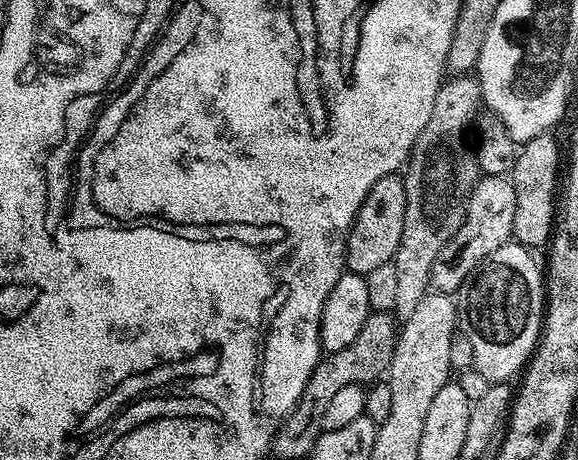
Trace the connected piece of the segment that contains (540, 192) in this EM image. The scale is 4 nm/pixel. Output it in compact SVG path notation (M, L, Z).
M545 134L523 141L516 153L516 161L510 173L514 186L516 209L512 234L515 243L524 245L529 250L537 250L553 239L552 219L558 216L558 194L556 198L556 175L562 172L560 144L555 135Z

